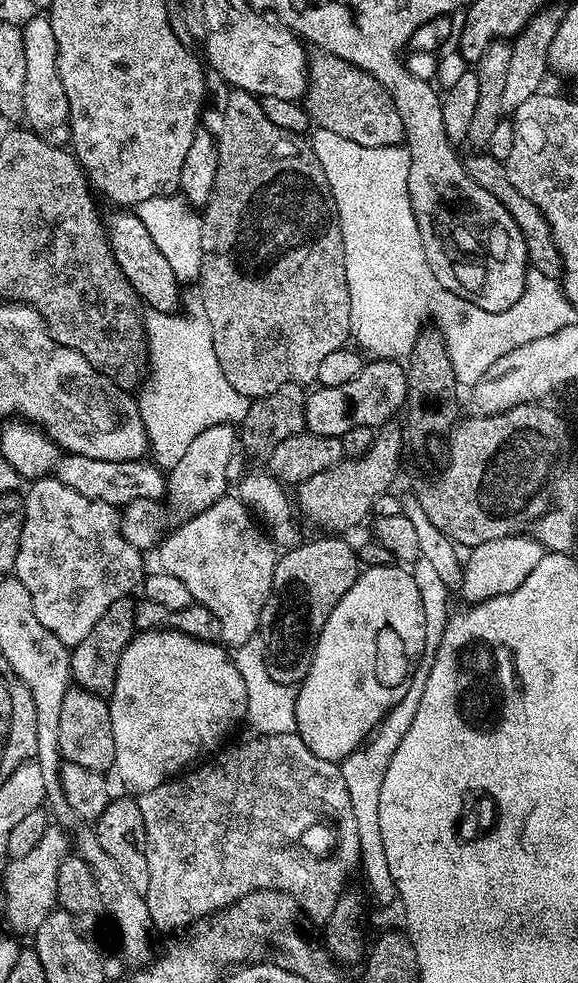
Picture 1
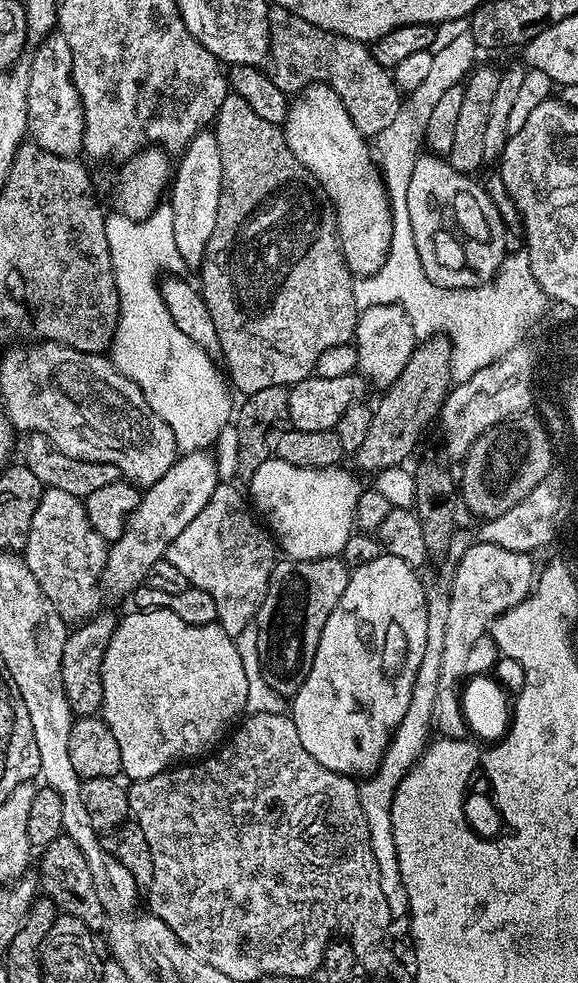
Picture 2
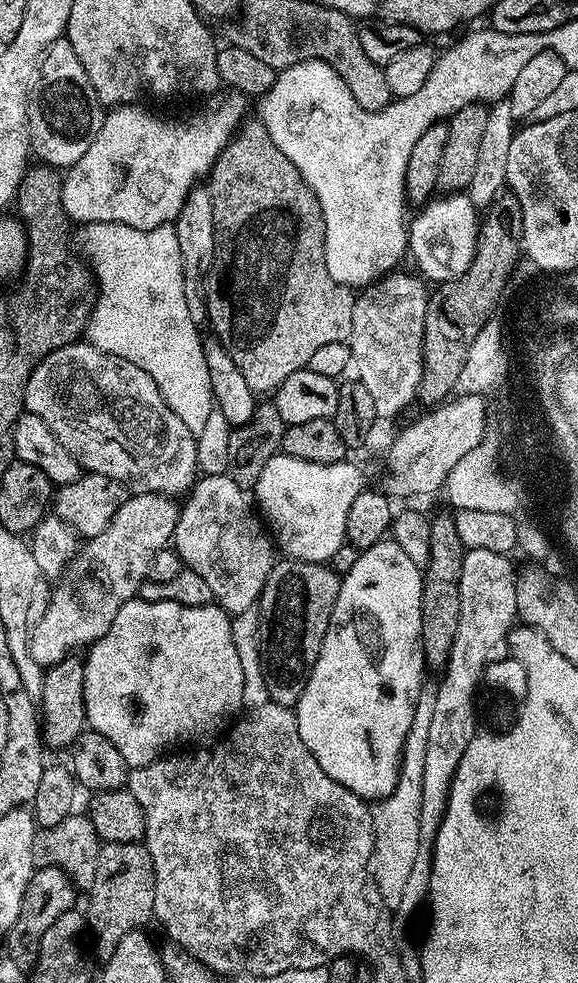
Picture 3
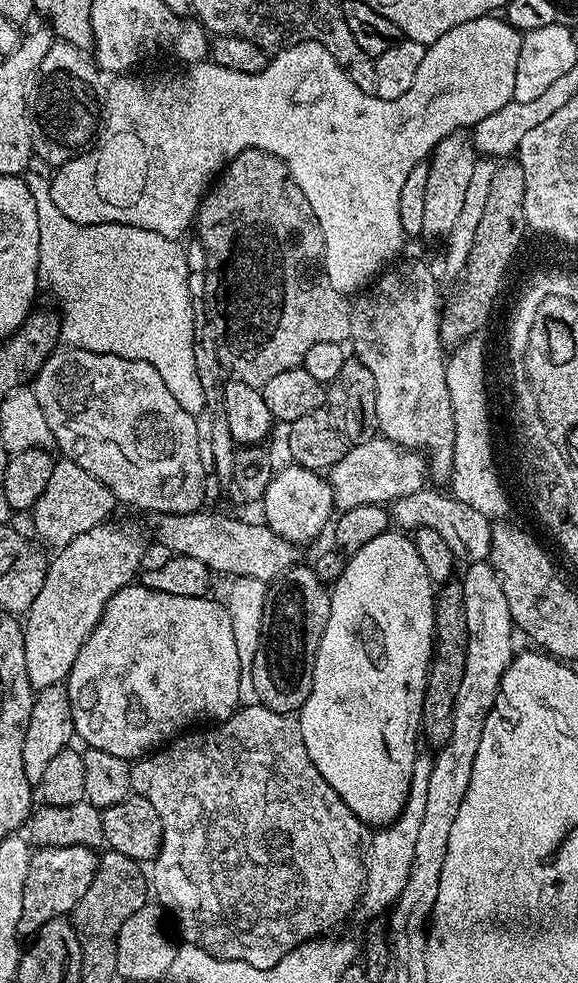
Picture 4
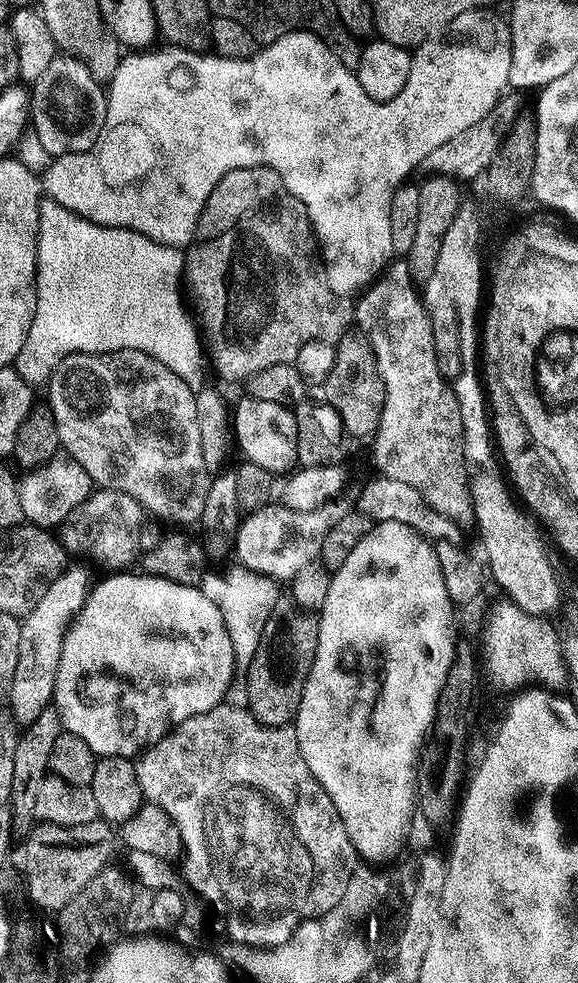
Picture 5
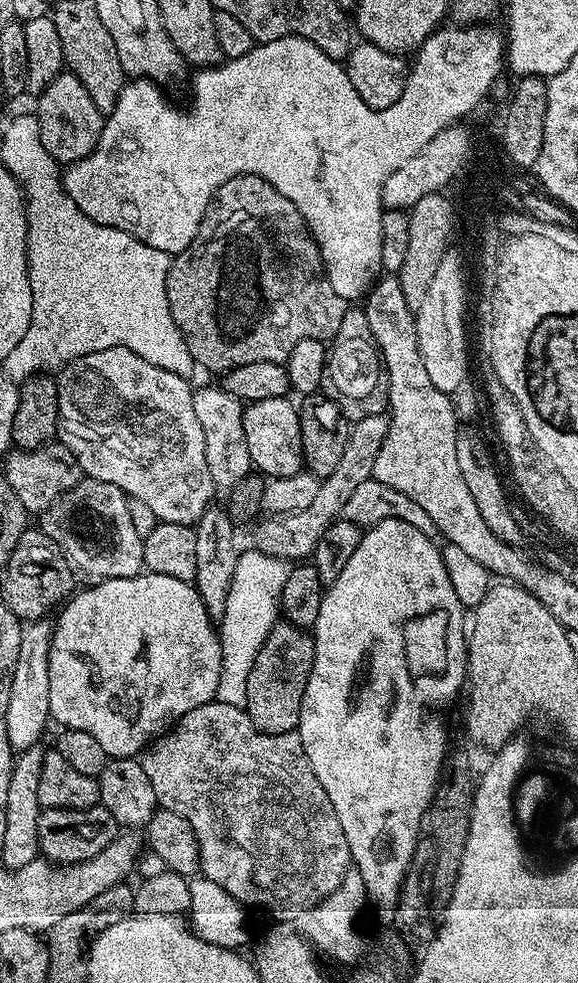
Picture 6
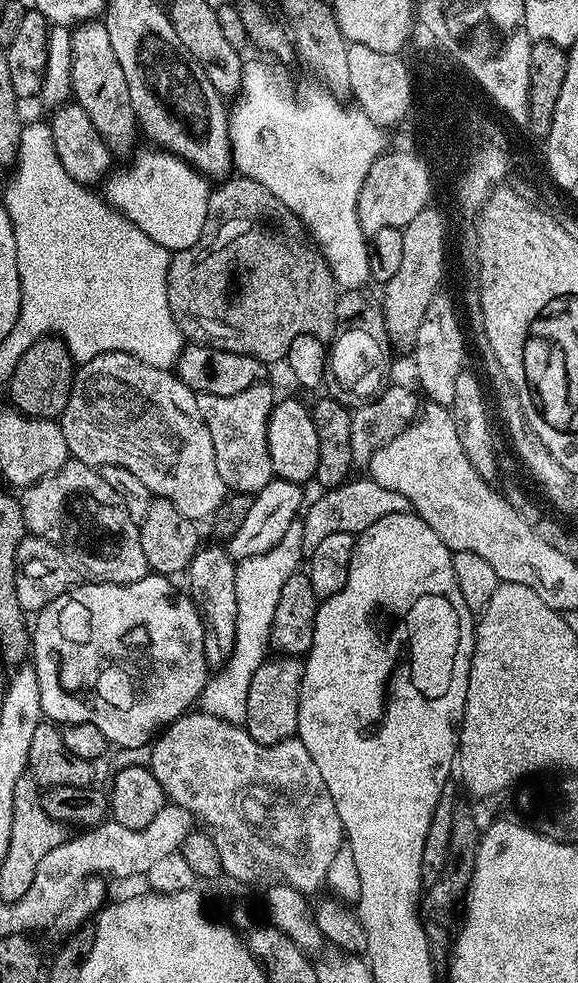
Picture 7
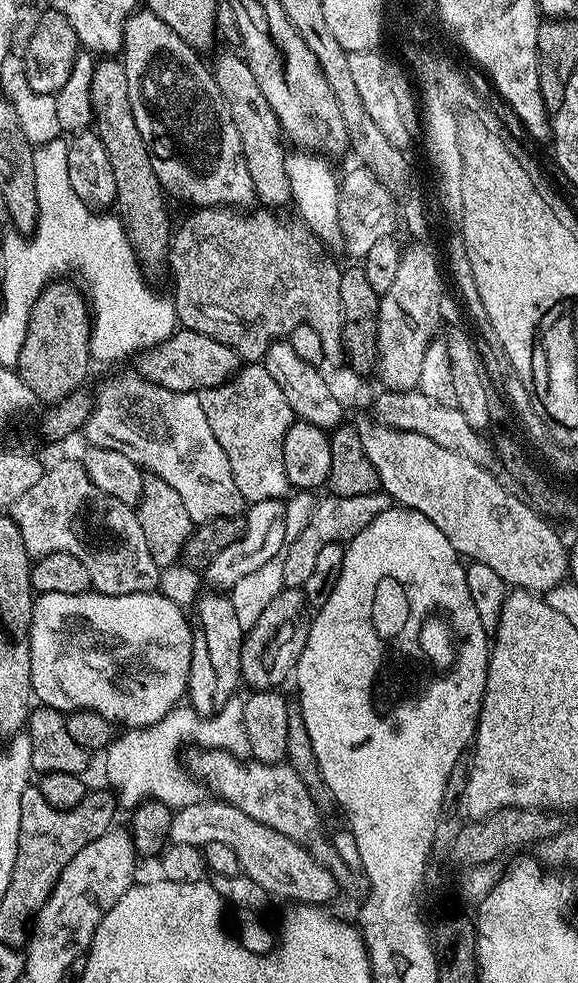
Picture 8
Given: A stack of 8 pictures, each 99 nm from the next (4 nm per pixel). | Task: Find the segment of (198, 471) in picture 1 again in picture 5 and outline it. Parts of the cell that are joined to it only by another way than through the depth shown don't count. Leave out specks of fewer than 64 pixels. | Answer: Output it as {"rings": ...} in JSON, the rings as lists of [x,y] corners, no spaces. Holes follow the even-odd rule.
{"rings":[[[69,563],[64,571],[50,582],[46,594],[38,598],[34,610],[23,617],[20,625],[18,661],[14,678],[9,681],[12,718],[17,725],[27,726],[53,703],[58,664],[62,658],[62,644],[76,616],[83,610],[88,595],[94,587],[94,579],[80,564]]]}

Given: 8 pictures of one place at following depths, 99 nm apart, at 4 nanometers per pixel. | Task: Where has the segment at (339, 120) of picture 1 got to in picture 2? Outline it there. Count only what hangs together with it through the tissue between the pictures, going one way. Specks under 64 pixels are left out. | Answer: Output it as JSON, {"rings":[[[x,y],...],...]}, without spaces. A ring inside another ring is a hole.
{"rings":[[[269,7],[268,10],[268,55],[270,57],[270,75],[275,80],[280,91],[285,94],[299,94],[313,82],[328,85],[334,90],[350,114],[354,126],[365,137],[375,138],[381,132],[385,132],[398,118],[398,110],[402,103],[402,93],[396,87],[393,73],[387,68],[378,66],[378,62],[372,56],[371,47],[367,43],[359,40],[351,40],[345,36],[339,36],[333,32],[322,30],[304,18],[298,18],[290,14],[290,10],[285,8]]]}

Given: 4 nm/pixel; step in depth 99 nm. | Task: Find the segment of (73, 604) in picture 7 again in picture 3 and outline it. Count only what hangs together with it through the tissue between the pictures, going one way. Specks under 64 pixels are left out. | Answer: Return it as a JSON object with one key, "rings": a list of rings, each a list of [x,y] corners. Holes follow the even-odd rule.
{"rings":[[[139,598],[126,602],[126,606],[122,606],[122,610],[118,610],[118,618],[114,618],[110,630],[106,630],[106,634],[102,634],[102,638],[95,640],[87,649],[86,654],[88,656],[86,655],[83,661],[87,727],[91,731],[102,734],[102,738],[110,738],[110,742],[114,742],[114,746],[118,746],[122,758],[126,758],[129,769],[141,768],[160,759],[171,749],[168,748],[171,744],[180,744],[183,740],[188,744],[206,743],[205,745],[215,741],[241,715],[244,708],[242,662],[238,662],[238,650],[234,646],[232,637],[232,616],[215,602],[202,606],[182,606],[178,602],[150,602]]]}

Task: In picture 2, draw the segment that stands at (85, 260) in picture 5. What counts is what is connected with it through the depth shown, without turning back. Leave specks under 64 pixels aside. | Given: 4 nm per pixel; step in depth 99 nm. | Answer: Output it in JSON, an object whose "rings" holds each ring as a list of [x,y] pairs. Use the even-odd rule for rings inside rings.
{"rings":[[[158,206],[145,220],[132,220],[119,214],[109,215],[105,219],[106,242],[110,242],[110,262],[114,266],[114,282],[118,286],[120,303],[120,317],[112,339],[110,359],[118,371],[140,387],[150,410],[154,410],[154,414],[158,414],[158,418],[170,426],[177,449],[181,453],[202,452],[215,445],[219,432],[233,419],[233,393],[217,361],[194,346],[194,342],[190,342],[190,338],[186,338],[178,326],[174,326],[174,318],[170,318],[170,310],[166,310],[166,302],[162,302],[158,283],[162,274],[180,274],[186,268],[174,244],[173,219],[169,206]]]}

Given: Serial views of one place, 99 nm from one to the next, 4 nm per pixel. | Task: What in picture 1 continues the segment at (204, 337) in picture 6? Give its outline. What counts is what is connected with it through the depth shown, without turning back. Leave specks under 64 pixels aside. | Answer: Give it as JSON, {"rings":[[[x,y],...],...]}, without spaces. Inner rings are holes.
{"rings":[[[232,88],[224,100],[224,108],[219,113],[218,135],[215,144],[218,152],[217,180],[214,182],[213,194],[202,208],[200,216],[200,233],[202,234],[202,270],[198,287],[200,300],[204,303],[204,316],[208,319],[206,330],[212,335],[214,354],[218,354],[218,366],[222,366],[222,374],[226,374],[226,382],[238,390],[238,394],[255,398],[274,394],[278,386],[287,384],[311,385],[318,374],[318,366],[334,350],[345,347],[349,343],[352,327],[350,326],[350,290],[346,286],[346,266],[344,265],[344,247],[342,246],[342,230],[340,219],[336,213],[336,203],[330,190],[330,182],[326,182],[326,174],[322,170],[322,162],[314,154],[311,143],[299,135],[282,130],[282,126],[274,126],[270,118],[266,118],[266,110],[262,110],[260,100],[241,88]]]}

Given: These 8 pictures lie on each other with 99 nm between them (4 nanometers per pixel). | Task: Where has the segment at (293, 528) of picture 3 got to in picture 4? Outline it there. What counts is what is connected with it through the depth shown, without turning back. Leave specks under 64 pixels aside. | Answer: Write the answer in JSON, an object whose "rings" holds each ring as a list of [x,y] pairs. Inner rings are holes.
{"rings":[[[299,466],[287,467],[281,472],[279,469],[273,475],[270,486],[266,486],[266,494],[262,501],[263,521],[279,536],[286,536],[293,542],[312,540],[324,527],[329,527],[330,517],[334,512],[332,493],[321,473],[311,472],[309,468]]]}

